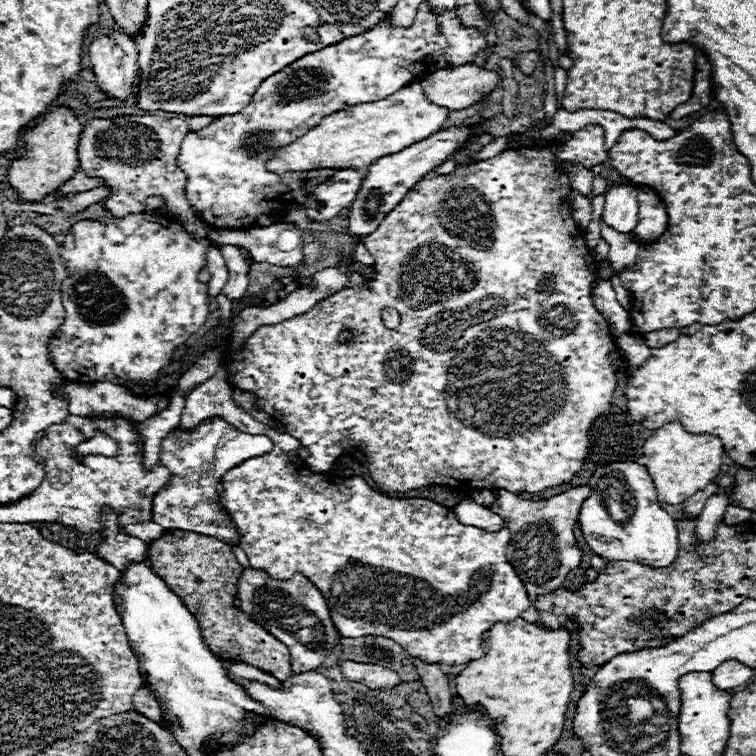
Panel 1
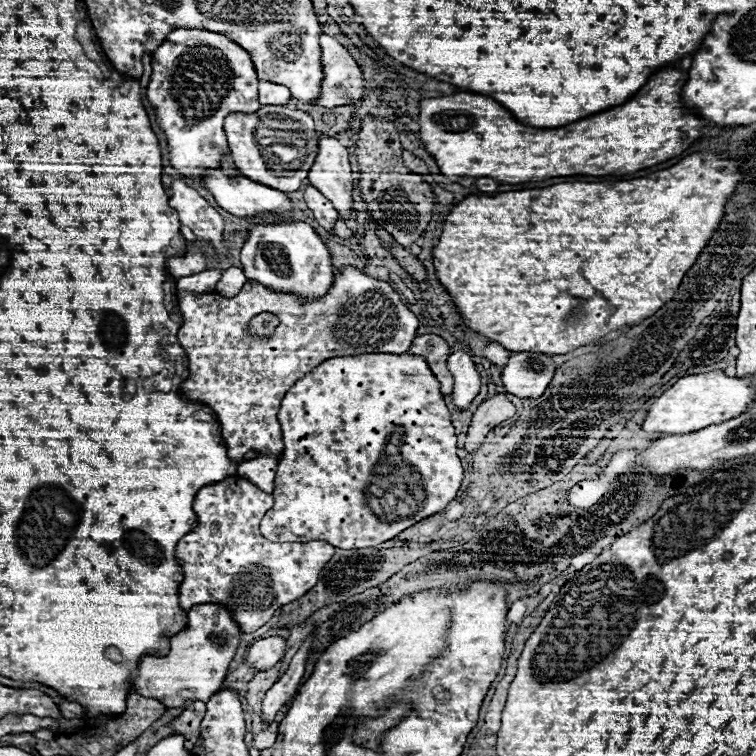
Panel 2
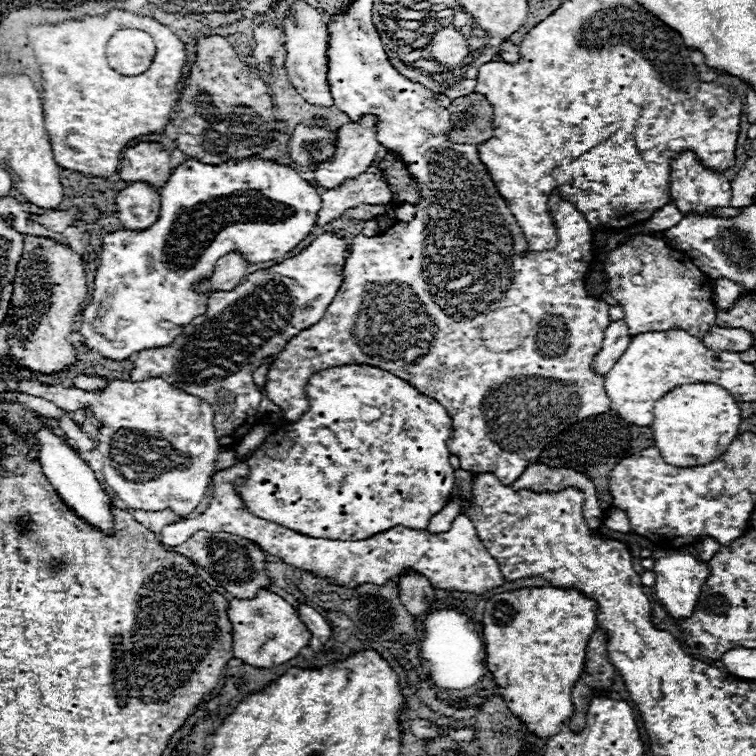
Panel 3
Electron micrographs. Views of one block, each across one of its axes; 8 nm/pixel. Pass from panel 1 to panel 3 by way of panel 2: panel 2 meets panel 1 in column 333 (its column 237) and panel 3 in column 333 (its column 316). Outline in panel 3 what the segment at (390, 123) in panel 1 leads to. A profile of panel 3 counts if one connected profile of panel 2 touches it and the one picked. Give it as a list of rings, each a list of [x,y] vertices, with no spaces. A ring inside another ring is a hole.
[[[298,124],[290,138],[288,154],[294,162],[302,166],[312,166],[312,158],[308,154],[316,156],[314,158],[316,164],[324,162],[334,152],[334,140],[336,140],[336,132],[330,132],[322,126]]]

